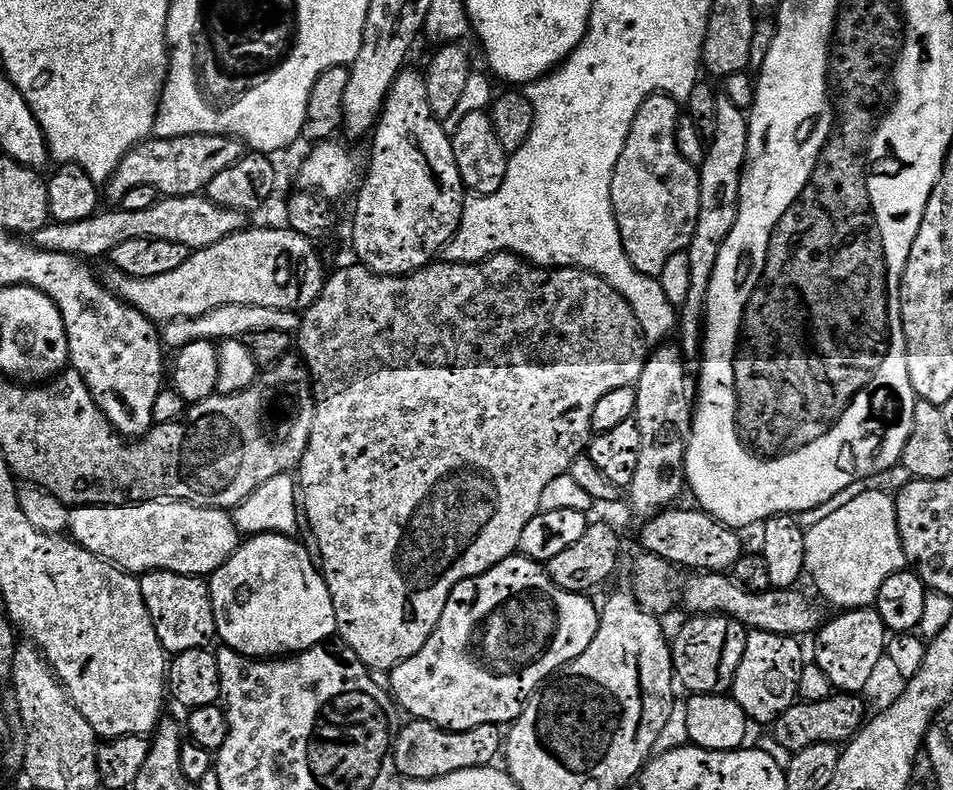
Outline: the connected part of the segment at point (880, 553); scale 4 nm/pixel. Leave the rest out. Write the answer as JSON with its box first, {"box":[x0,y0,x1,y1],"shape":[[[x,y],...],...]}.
{"box":[804,492,906,610],"shape":[[[859,492],[853,500],[845,499],[841,508],[833,507],[829,516],[804,533],[807,579],[816,583],[836,610],[871,609],[882,582],[906,568],[895,499],[884,492]]]}

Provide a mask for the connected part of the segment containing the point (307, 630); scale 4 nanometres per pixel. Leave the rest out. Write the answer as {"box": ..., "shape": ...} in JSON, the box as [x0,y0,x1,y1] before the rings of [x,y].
{"box":[208,534,337,662],"shape":[[[280,534],[249,536],[240,549],[210,577],[208,589],[214,606],[214,622],[219,643],[238,654],[259,662],[269,658],[287,658],[331,641],[337,635],[334,602],[313,553],[299,544],[299,539]]]}

